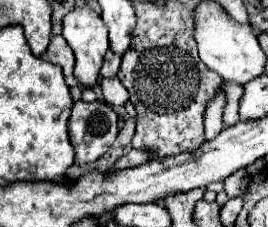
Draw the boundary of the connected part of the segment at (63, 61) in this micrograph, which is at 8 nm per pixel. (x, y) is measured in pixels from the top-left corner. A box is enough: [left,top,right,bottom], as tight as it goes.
[45,36,79,86]

